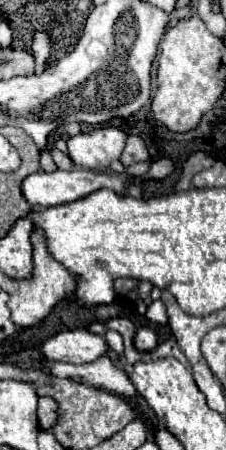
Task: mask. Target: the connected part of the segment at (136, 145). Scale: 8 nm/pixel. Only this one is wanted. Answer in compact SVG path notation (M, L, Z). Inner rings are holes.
M131 137L123 149L123 155L121 155L121 163L125 167L133 165L133 163L139 163L139 161L147 161L149 159L149 153L147 153L147 147L143 143L141 137Z

